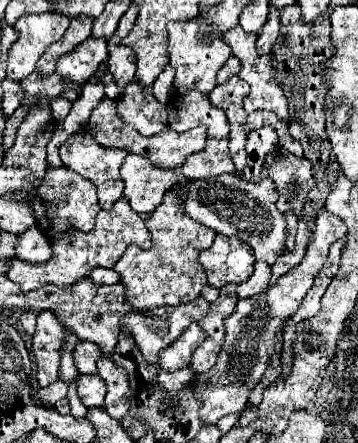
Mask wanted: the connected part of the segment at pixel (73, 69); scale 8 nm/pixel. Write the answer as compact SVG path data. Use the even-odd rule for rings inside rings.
M88 36L82 44L78 44L72 52L64 54L58 58L56 62L56 72L74 82L74 90L70 94L62 94L62 98L66 98L68 102L74 102L80 94L78 88L82 88L82 84L94 76L94 72L98 70L98 66L108 58L108 40L106 38L98 38L98 36Z

